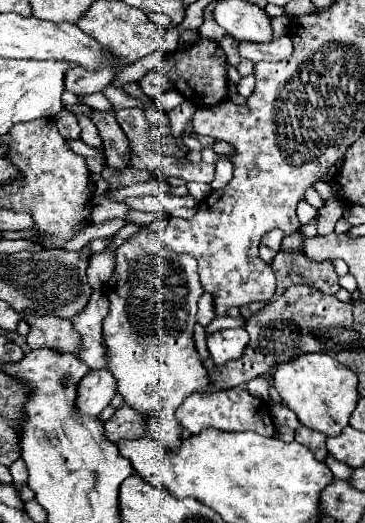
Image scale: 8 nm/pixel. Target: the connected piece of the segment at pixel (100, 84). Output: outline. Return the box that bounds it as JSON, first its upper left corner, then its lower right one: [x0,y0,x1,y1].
[65,67,115,95]

